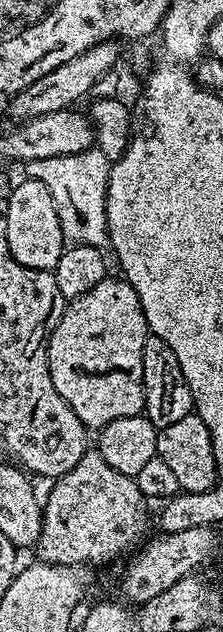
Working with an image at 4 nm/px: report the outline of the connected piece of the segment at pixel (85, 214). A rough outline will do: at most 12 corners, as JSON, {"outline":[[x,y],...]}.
{"outline":[[94,146],[34,161],[68,245],[110,249],[112,161]]}

